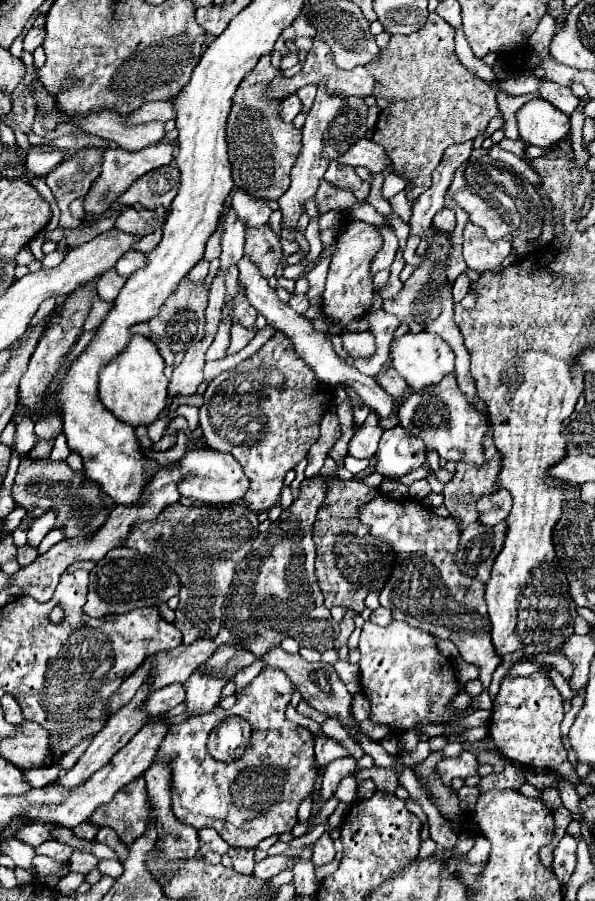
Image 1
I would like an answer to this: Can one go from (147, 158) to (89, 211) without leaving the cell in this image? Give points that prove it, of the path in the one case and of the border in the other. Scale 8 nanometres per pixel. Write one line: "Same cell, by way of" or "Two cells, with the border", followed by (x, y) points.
Same cell, by way of (113, 177)

